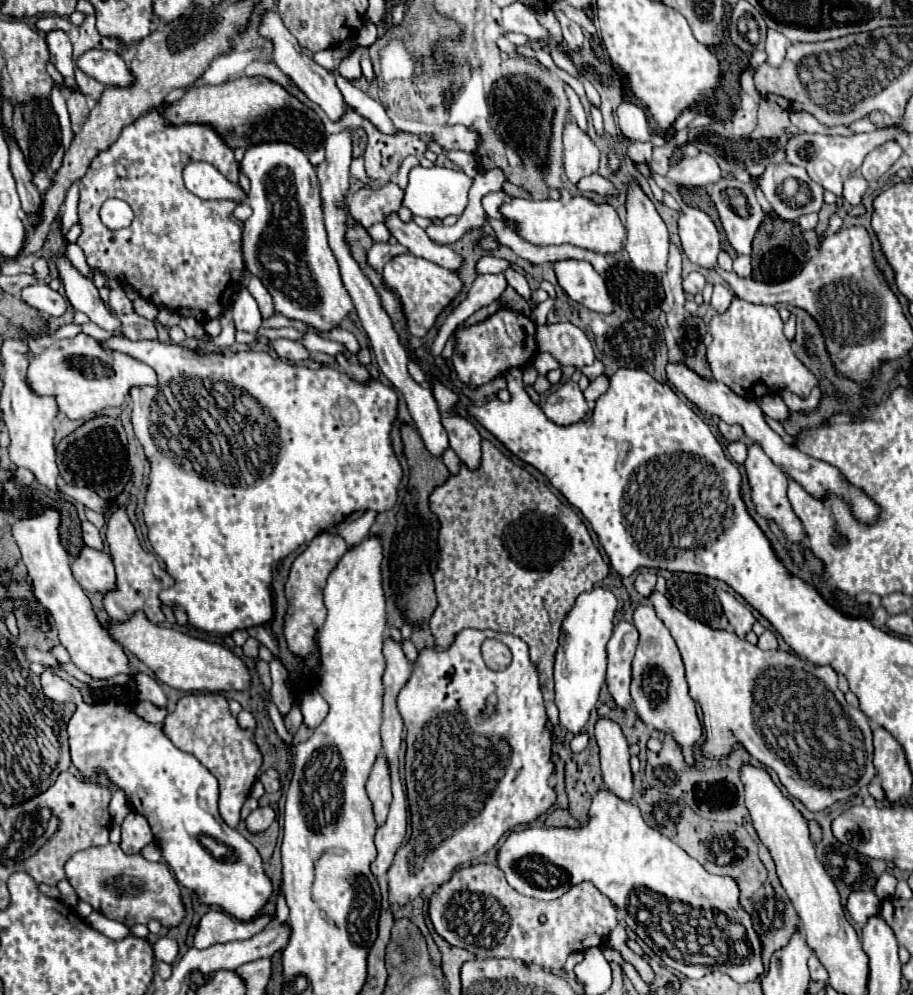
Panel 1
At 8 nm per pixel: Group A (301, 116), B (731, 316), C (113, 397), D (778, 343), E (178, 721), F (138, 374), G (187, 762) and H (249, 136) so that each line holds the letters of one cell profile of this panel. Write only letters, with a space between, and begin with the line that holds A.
A H
B D
C F
E
G

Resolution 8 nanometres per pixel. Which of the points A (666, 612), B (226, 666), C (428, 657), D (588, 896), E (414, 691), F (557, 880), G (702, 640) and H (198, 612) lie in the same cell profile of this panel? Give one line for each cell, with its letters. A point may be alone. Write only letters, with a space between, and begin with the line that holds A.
A G
B
C E
D
F
H

